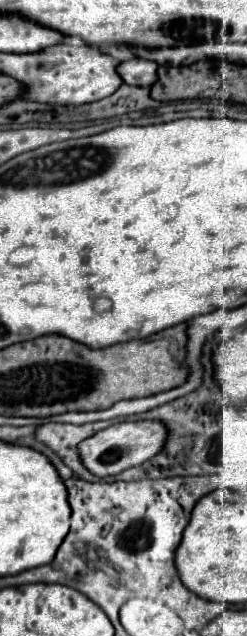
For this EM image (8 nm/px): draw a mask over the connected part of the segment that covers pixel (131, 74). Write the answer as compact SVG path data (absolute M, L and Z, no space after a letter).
M128 59L120 65L120 77L134 87L152 87L156 83L156 63L148 59Z

